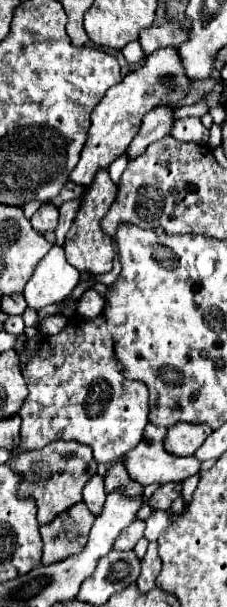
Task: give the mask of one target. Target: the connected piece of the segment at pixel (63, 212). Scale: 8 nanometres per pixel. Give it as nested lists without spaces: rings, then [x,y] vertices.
[[[83,196],[73,198],[73,200],[67,200],[67,202],[59,208],[59,226],[57,226],[57,230],[55,230],[55,234],[57,234],[57,242],[55,242],[55,244],[59,244],[59,246],[65,244],[65,234],[67,234],[67,230],[69,230],[71,222],[73,222],[73,218],[75,218],[75,214],[77,214],[81,202],[83,202]]]

